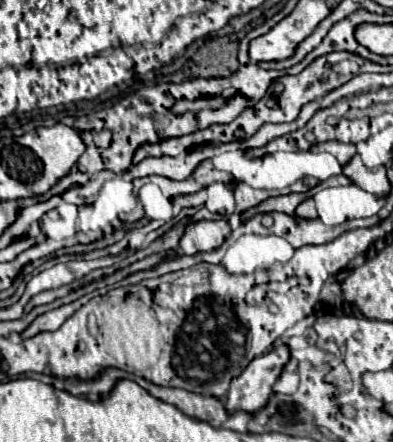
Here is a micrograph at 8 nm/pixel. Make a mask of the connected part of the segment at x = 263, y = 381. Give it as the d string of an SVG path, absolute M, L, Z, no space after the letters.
M288 346L272 348L266 354L254 358L242 370L242 374L232 380L226 396L226 410L258 412L262 406L266 406L272 394L272 386L288 360L290 360Z

